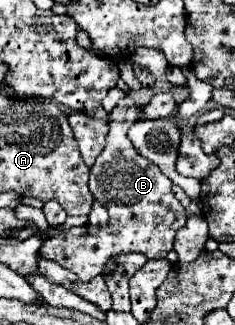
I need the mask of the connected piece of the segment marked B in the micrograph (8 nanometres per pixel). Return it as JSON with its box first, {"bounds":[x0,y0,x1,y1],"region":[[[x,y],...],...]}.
{"bounds":[39,103,187,281],"region":[[[121,103],[107,113],[107,149],[103,149],[103,155],[99,155],[91,167],[89,189],[95,201],[109,211],[109,225],[95,227],[89,237],[71,237],[71,229],[67,229],[57,237],[51,237],[39,249],[39,257],[59,263],[83,281],[91,281],[95,275],[101,275],[105,261],[117,253],[139,251],[151,259],[165,257],[173,249],[177,229],[181,229],[187,221],[185,207],[171,193],[171,179],[165,177],[157,165],[141,157],[127,137],[127,129],[137,119],[137,105]]]}

